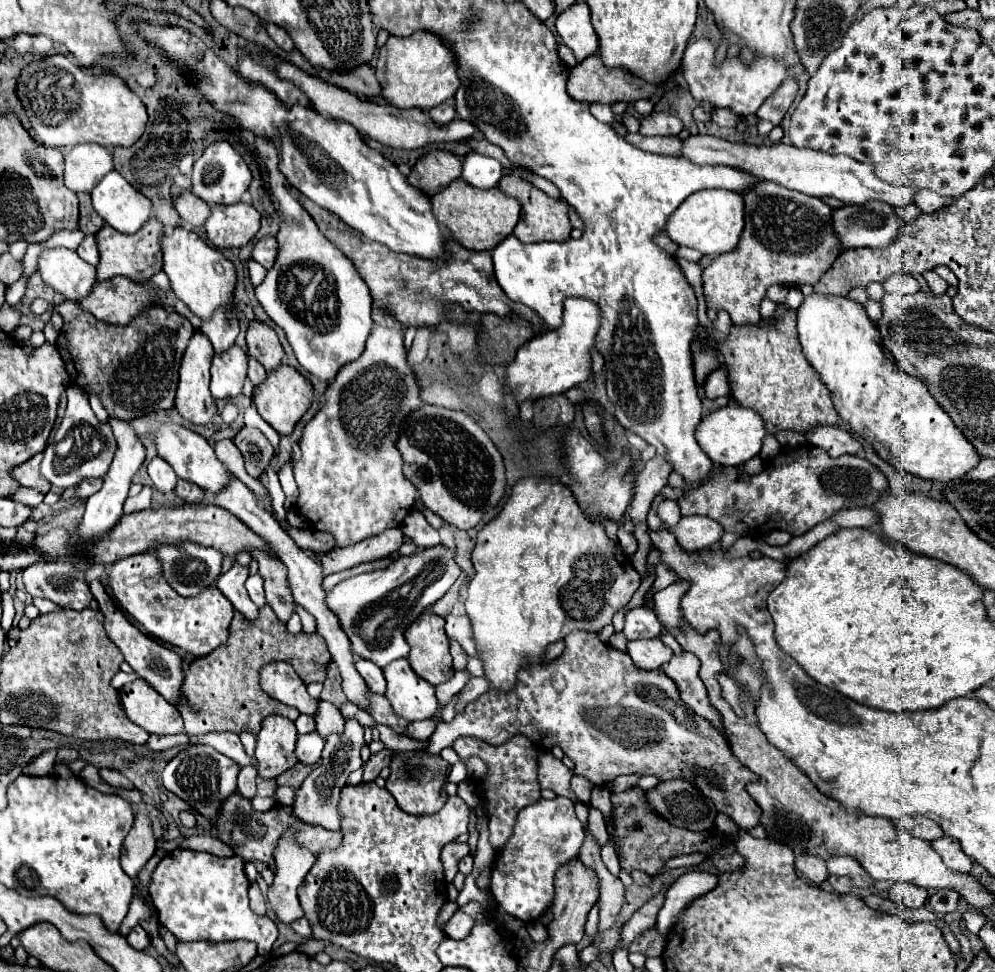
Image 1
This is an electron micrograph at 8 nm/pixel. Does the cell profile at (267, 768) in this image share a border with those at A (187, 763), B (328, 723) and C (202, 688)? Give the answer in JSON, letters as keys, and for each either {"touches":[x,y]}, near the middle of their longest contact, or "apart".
{"A":"apart","B":"apart","C":{"touches":[273,713]}}

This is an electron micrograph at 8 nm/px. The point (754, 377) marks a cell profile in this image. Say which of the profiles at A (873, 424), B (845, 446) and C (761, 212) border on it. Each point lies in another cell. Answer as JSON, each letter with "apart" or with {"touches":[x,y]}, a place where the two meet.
{"A":{"touches":[815,368]},"B":{"touches":[821,424]},"C":{"touches":[745,323]}}

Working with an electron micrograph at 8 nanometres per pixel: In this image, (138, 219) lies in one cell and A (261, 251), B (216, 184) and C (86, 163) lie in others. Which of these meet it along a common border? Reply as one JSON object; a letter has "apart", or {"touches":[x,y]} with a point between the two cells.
{"A":"apart","B":"apart","C":{"touches":[100,181]}}

